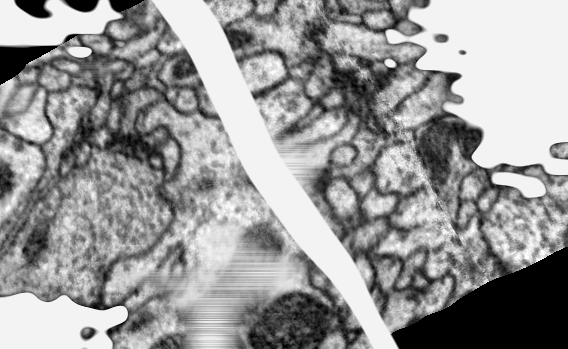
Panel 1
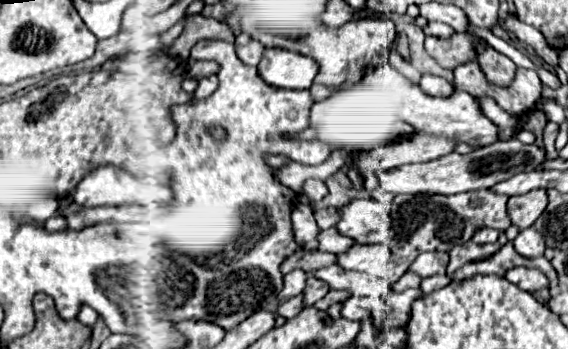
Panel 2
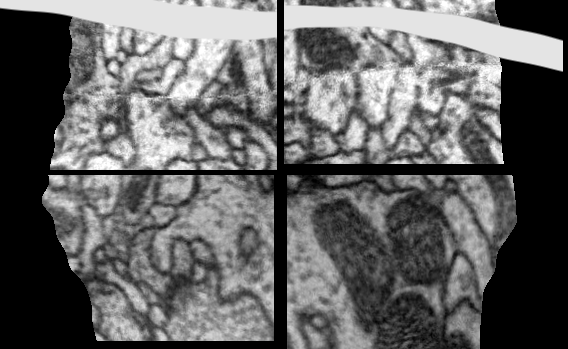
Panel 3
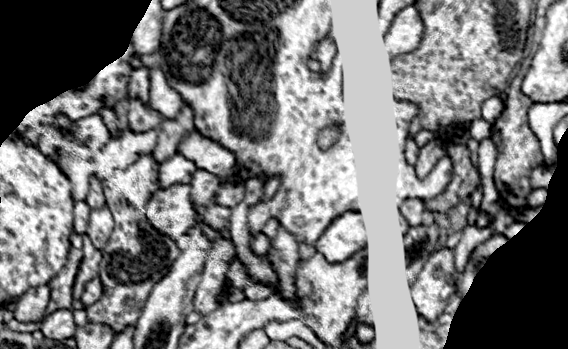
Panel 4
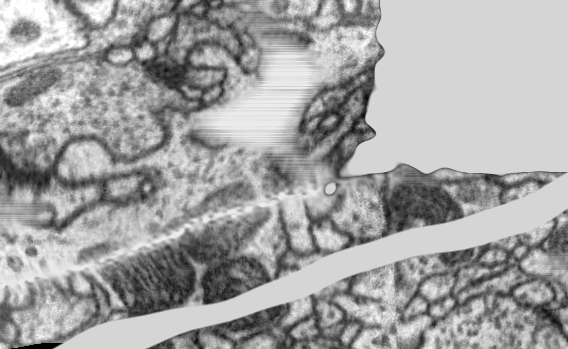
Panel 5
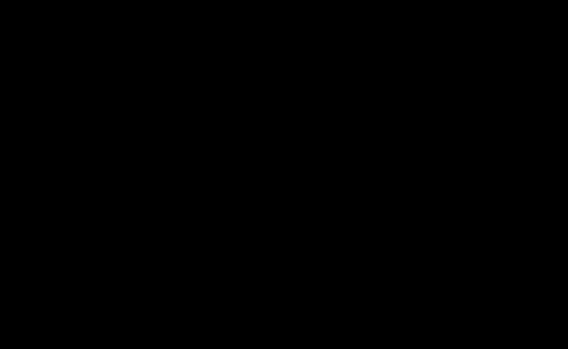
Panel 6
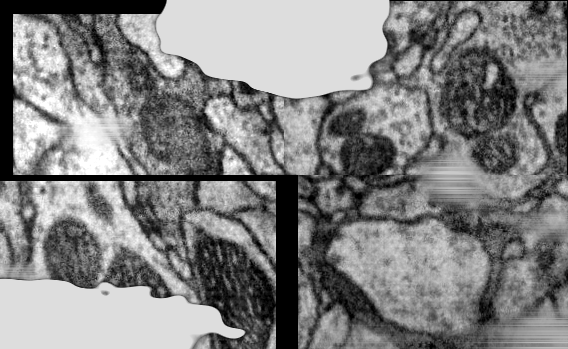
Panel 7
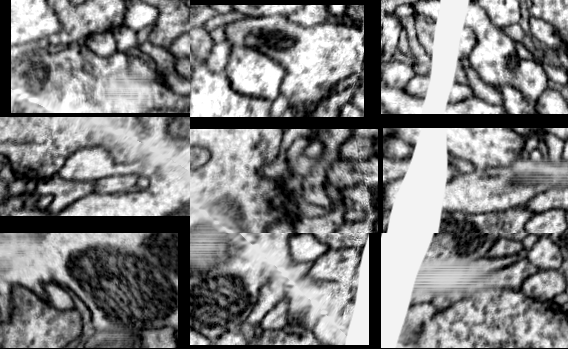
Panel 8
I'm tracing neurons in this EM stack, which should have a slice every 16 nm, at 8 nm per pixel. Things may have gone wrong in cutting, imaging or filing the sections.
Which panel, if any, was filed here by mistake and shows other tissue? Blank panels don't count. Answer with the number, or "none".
7

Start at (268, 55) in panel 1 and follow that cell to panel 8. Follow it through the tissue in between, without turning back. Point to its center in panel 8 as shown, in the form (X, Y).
(251, 74)

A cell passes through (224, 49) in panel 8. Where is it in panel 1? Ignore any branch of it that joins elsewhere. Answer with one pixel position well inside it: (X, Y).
(188, 100)

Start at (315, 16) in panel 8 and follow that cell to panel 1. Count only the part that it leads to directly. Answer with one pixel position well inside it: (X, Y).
(266, 0)

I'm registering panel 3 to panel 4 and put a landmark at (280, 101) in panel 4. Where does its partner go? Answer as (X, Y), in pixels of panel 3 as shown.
(323, 256)

